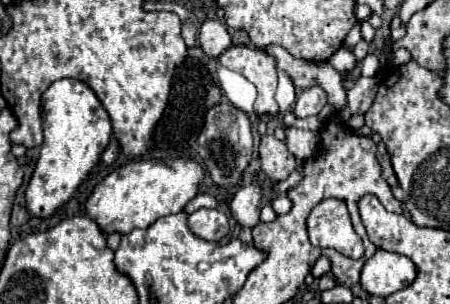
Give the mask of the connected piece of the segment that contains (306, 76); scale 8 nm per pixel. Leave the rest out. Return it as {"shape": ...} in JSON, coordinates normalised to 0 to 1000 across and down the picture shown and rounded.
{"shape":[[[596,151],[596,171],[613,191],[618,224],[636,230],[649,250],[658,296],[716,283],[729,309],[729,336],[747,362],[756,362],[756,349],[764,349],[769,296],[764,296],[756,243],[738,224],[733,204],[684,204],[671,191],[658,197],[644,171],[636,171],[622,151]]]}

